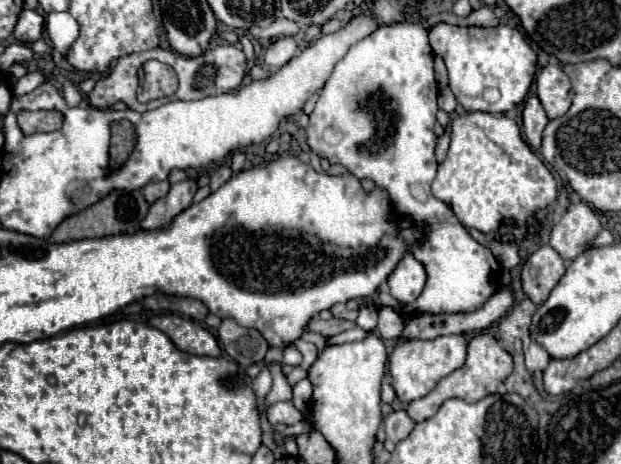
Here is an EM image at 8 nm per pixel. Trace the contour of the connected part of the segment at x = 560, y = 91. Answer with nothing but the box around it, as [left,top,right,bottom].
[536,62,572,118]

